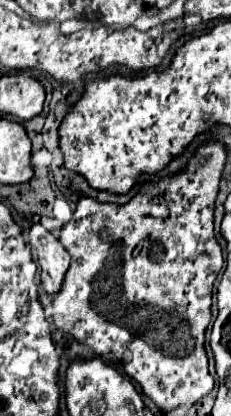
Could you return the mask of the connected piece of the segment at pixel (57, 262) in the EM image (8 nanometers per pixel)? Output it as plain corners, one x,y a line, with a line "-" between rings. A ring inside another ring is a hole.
38,223
30,229
30,245
38,255
44,289
50,295
58,293
64,283
64,275
70,267
70,259
72,259
70,253
60,245
58,237
54,237
50,231
46,231

